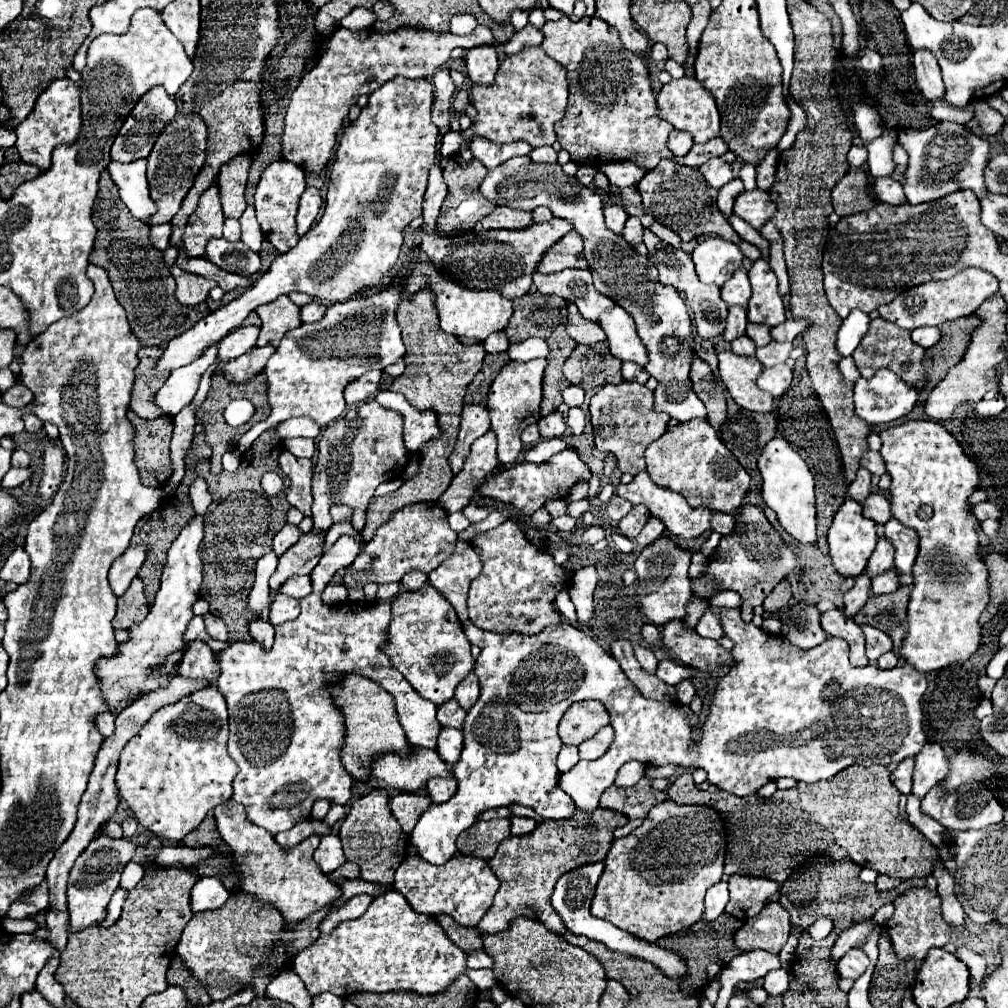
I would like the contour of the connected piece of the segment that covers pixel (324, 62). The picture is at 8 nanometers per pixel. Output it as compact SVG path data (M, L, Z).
M476 26L469 36L455 36L450 32L440 34L416 28L398 28L396 32L386 34L376 32L374 28L364 28L360 32L338 28L332 34L328 50L322 54L316 68L304 74L290 98L284 118L282 158L298 164L310 174L322 172L332 156L336 134L348 116L350 106L356 104L362 94L372 94L376 88L396 76L428 78L450 58L456 46L474 48L492 42L494 38L488 26Z

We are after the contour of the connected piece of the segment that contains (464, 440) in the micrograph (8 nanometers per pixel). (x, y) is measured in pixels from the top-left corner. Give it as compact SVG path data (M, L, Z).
M464 406L462 410L462 422L460 422L460 434L456 440L456 448L450 456L450 468L457 475L470 452L470 446L476 438L486 434L490 430L490 418L486 408L482 406Z

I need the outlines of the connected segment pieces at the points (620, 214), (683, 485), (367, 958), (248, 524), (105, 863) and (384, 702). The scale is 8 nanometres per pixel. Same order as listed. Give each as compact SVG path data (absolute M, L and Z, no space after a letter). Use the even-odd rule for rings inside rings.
M610 204L610 206L606 206L604 216L606 216L606 226L614 234L622 234L622 228L624 228L624 222L628 218L628 212L622 206L618 206L618 204Z
M700 418L666 430L652 446L648 446L646 464L646 470L656 484L682 494L690 506L704 506L712 512L734 514L750 488L748 472L732 452L728 452L708 420Z
M388 890L376 896L360 918L342 922L332 934L312 942L312 946L296 956L292 968L312 996L320 992L346 996L352 992L392 990L438 994L464 972L466 954L444 938L436 918L414 912L400 892Z
M274 428L260 434L254 444L242 454L242 462L236 472L222 472L214 476L206 458L196 464L196 474L208 482L208 490L212 494L212 504L204 516L206 528L200 546L204 562L204 582L200 588L200 598L210 604L212 616L224 620L228 628L228 642L252 640L248 626L252 620L260 618L256 612L246 608L246 598L254 584L254 564L260 556L272 550L272 538L286 524L286 510L290 508L286 496L266 496L260 488L264 472L280 472L278 456L284 450L284 444L280 442L282 440L276 436Z
M100 832L92 844L78 856L74 862L74 868L70 872L68 880L68 912L70 912L70 930L80 932L88 926L96 926L96 922L104 920L106 906L110 902L110 896L120 884L120 874L124 866L132 860L134 850L138 848L136 842L126 838L110 838L108 834Z
M344 674L332 686L332 700L344 714L346 738L340 748L340 756L344 768L350 772L354 780L366 780L368 766L372 764L378 752L400 752L402 756L406 756L408 742L404 728L398 722L394 700L380 684L366 676Z

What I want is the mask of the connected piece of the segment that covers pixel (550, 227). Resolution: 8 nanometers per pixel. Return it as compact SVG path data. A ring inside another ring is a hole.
M552 218L544 224L534 224L532 228L524 228L520 232L512 230L482 230L482 232L464 232L460 236L436 236L428 232L420 232L420 250L428 254L428 258L450 274L454 280L468 288L476 290L498 290L506 298L524 296L530 290L532 274L540 256L556 244L566 232L572 230L572 224L562 218Z

